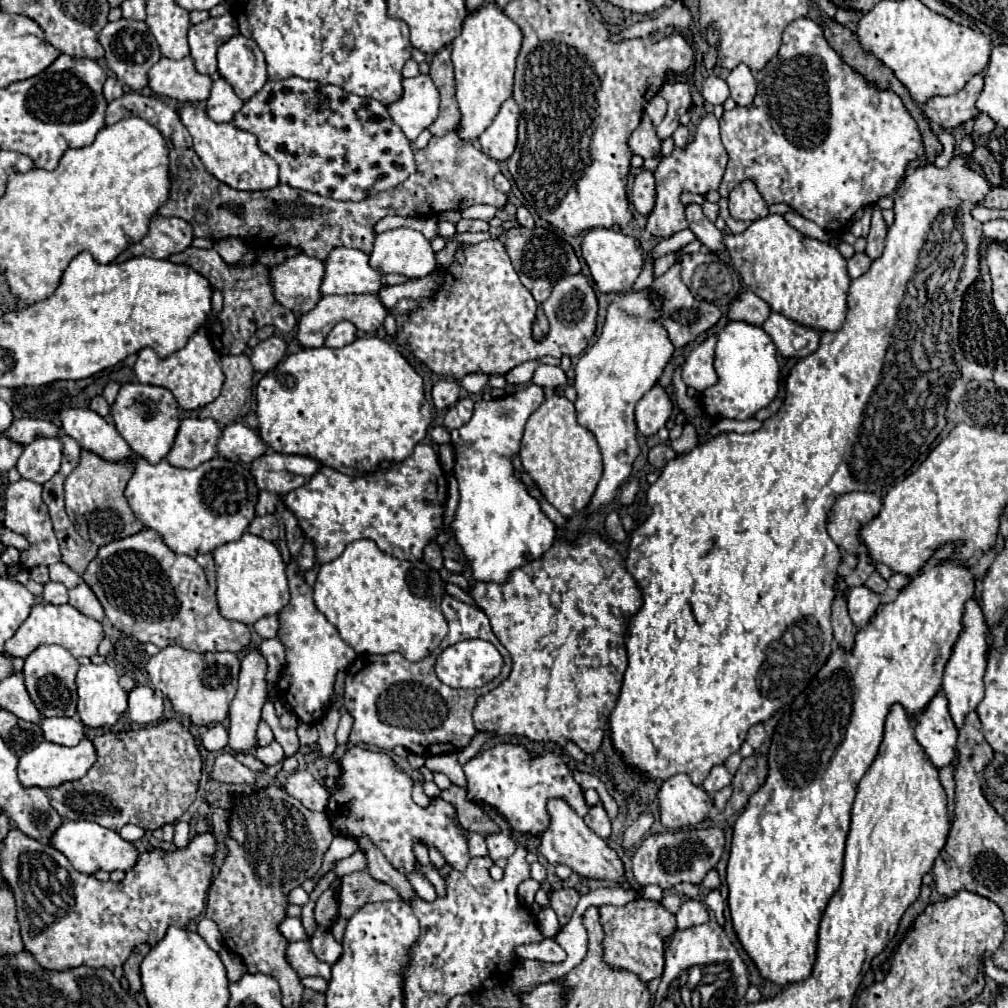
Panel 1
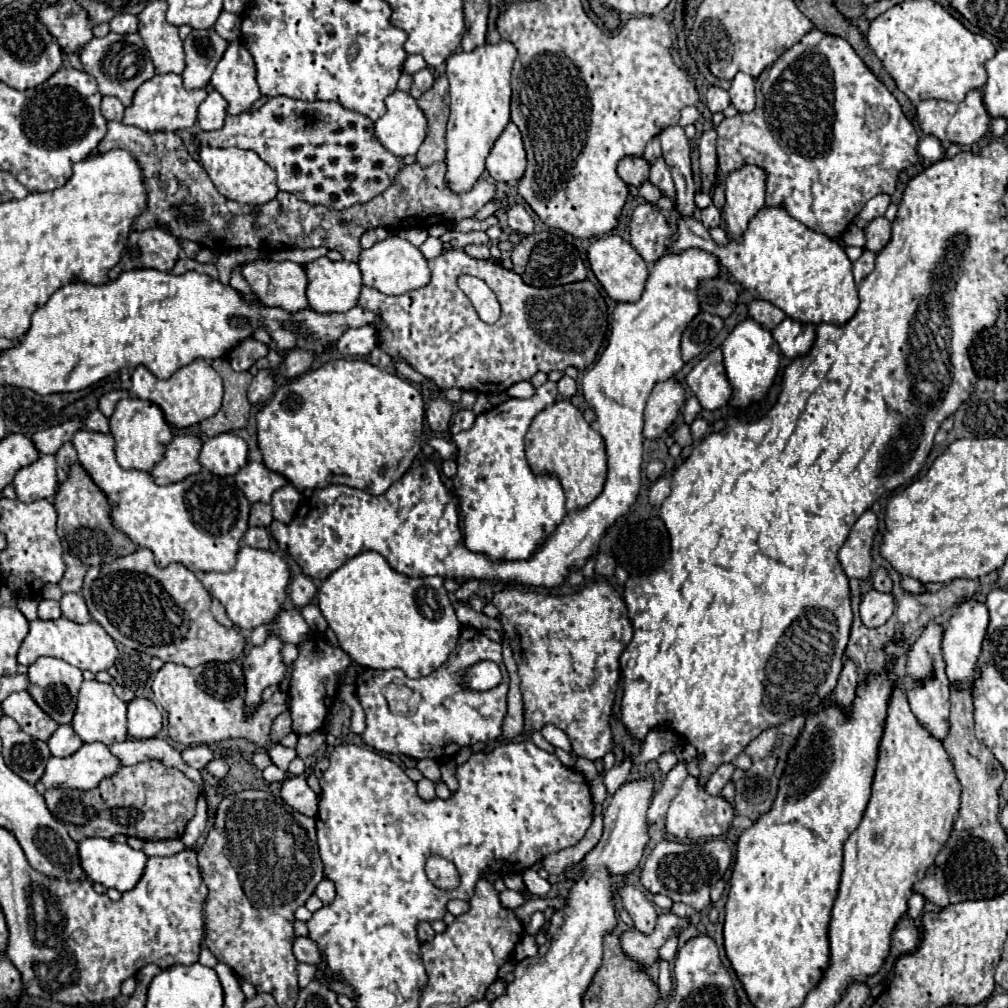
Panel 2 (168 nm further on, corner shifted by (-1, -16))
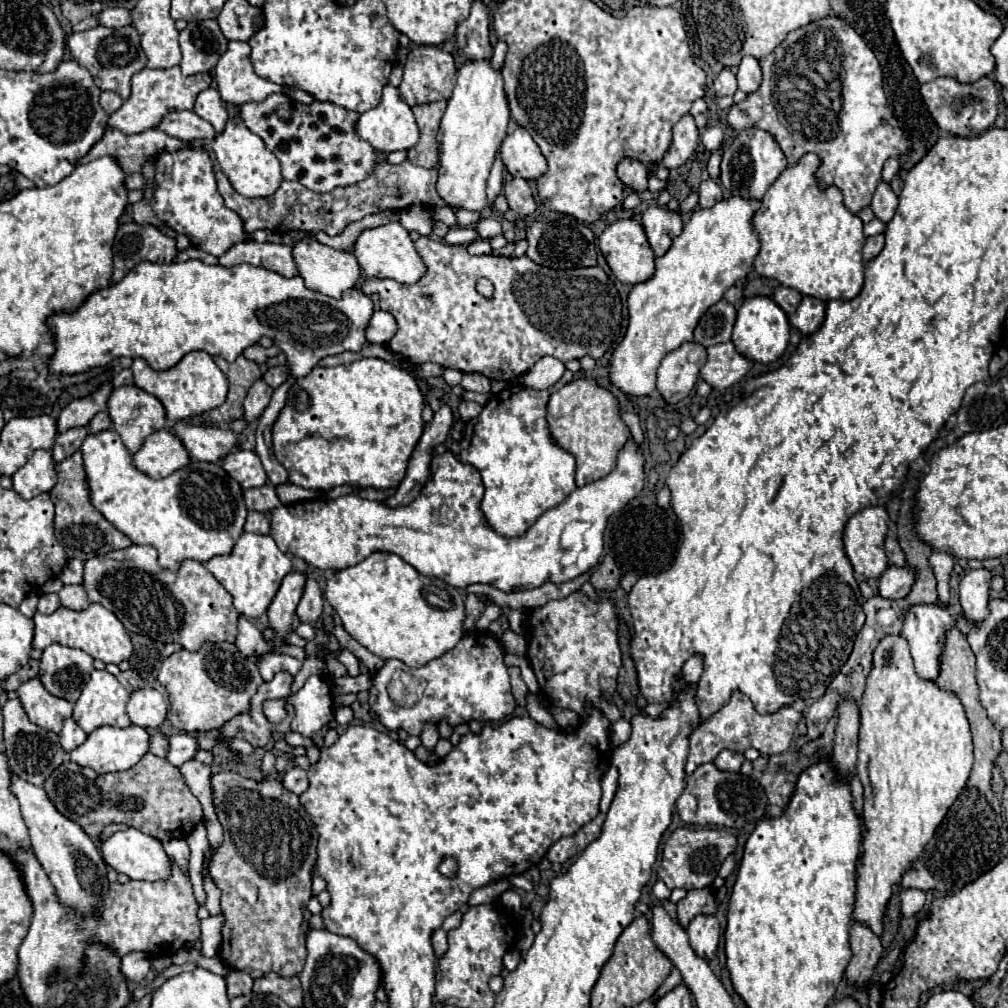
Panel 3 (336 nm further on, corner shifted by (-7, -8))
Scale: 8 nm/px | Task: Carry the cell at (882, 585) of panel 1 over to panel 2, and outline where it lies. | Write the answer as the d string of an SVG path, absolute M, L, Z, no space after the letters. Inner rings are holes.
M878 568L878 570L874 572L872 584L874 584L874 588L876 588L878 592L890 592L890 590L892 590L892 580L888 578L888 574L886 574L882 568Z

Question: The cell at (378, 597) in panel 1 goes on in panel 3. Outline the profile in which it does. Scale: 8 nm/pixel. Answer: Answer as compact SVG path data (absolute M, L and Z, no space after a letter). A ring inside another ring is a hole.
M374 552L360 564L336 572L328 580L324 596L332 604L336 614L342 618L346 632L382 660L396 658L410 668L418 668L442 656L444 652L452 650L464 636L462 622L466 614L464 614L464 602L462 602L460 590L456 590L454 586L446 584L440 578L428 578L420 574L414 566L406 564L396 554Z

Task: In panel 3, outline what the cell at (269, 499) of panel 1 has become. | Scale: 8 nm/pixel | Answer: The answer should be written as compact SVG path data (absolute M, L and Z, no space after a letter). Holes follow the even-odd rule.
M272 484L244 490L244 502L246 502L248 510L256 510L256 512L270 512L280 504Z

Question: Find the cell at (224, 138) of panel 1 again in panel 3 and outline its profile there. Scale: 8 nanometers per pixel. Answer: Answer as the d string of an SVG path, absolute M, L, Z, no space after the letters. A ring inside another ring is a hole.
M240 116L228 118L224 132L220 132L214 138L212 150L216 154L216 160L222 168L222 172L228 176L230 184L234 186L234 190L238 194L242 194L246 198L260 198L260 196L272 196L278 190L278 186L282 182L278 158L266 148L264 140L260 136L256 136L254 132L248 130L248 126L244 124L244 120Z

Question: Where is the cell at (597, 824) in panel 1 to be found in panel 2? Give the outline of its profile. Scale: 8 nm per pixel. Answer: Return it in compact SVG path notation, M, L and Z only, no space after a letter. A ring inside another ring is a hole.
M594 816L592 820L592 826L588 828L586 836L572 848L566 848L566 850L560 850L560 852L554 852L554 854L548 854L544 858L544 868L548 874L562 874L564 868L580 862L598 842L600 842L600 836L602 836L602 816Z

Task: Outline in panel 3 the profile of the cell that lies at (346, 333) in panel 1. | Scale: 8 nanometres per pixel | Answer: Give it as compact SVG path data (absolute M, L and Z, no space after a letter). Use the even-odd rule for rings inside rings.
M376 310L368 328L366 328L366 338L372 344L388 344L390 338L396 334L396 330L398 330L396 318L390 312Z

